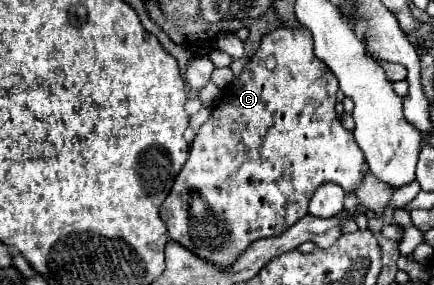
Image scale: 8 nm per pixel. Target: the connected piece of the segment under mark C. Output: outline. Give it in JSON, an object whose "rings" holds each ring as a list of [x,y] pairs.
{"rings":[[[282,27],[282,29],[268,33],[268,37],[262,37],[262,43],[260,43],[260,49],[256,51],[256,55],[250,59],[250,63],[244,67],[244,71],[222,91],[220,101],[212,107],[210,119],[196,133],[192,147],[190,147],[190,157],[188,157],[186,165],[182,167],[182,171],[178,173],[178,177],[172,185],[172,191],[168,193],[168,197],[160,209],[160,217],[164,219],[164,223],[168,227],[170,239],[178,241],[192,253],[196,253],[212,263],[220,263],[222,267],[228,267],[232,263],[232,259],[236,259],[252,241],[264,239],[264,237],[276,237],[276,235],[284,233],[284,229],[292,227],[300,217],[304,217],[304,213],[308,213],[310,197],[314,195],[318,185],[330,181],[330,183],[338,183],[346,193],[356,191],[356,187],[360,185],[360,181],[364,177],[364,153],[358,147],[352,131],[344,129],[344,125],[340,123],[340,117],[334,111],[336,93],[338,93],[338,81],[336,81],[334,73],[328,69],[328,65],[324,65],[324,61],[320,61],[314,55],[314,39],[306,27],[298,27],[298,29]]]}

